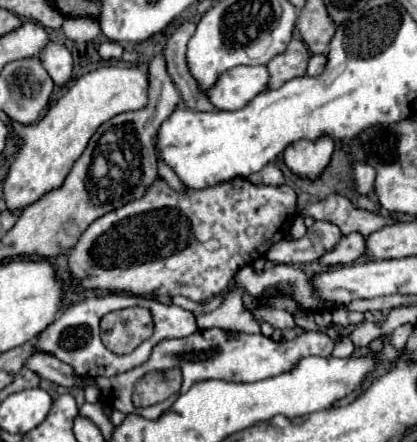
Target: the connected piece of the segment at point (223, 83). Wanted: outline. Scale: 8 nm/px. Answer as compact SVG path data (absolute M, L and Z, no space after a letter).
M236 66L224 72L214 86L206 90L206 96L218 110L240 110L256 94L266 90L266 84L266 66Z

